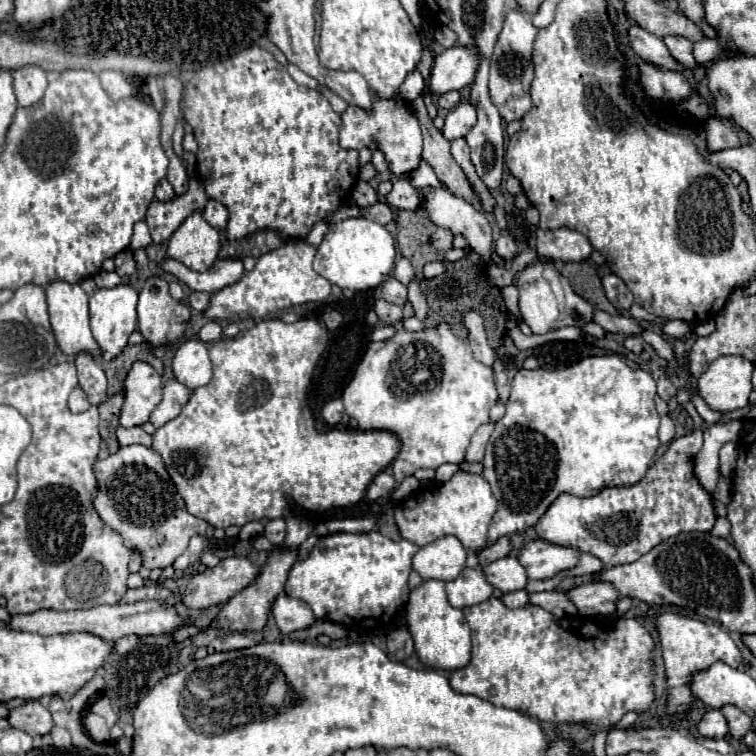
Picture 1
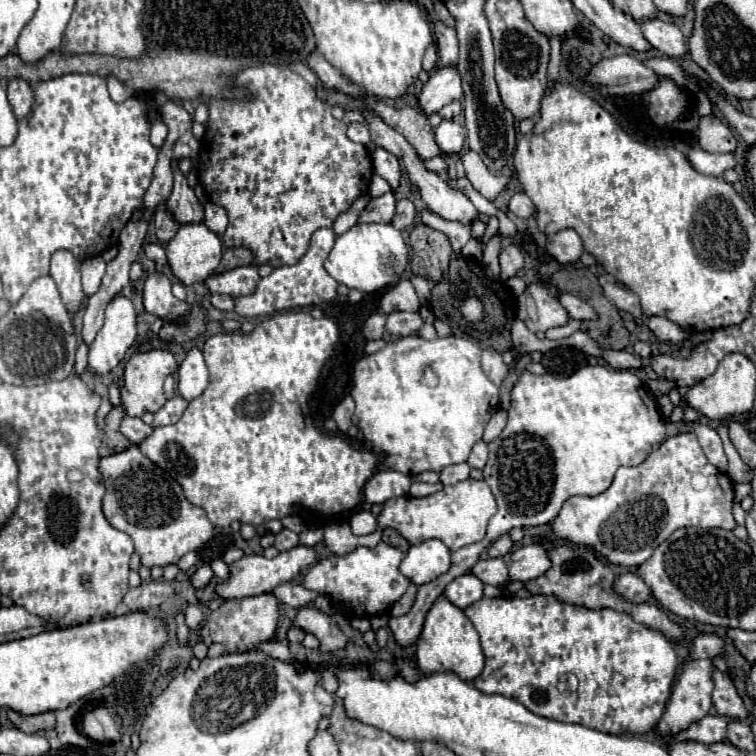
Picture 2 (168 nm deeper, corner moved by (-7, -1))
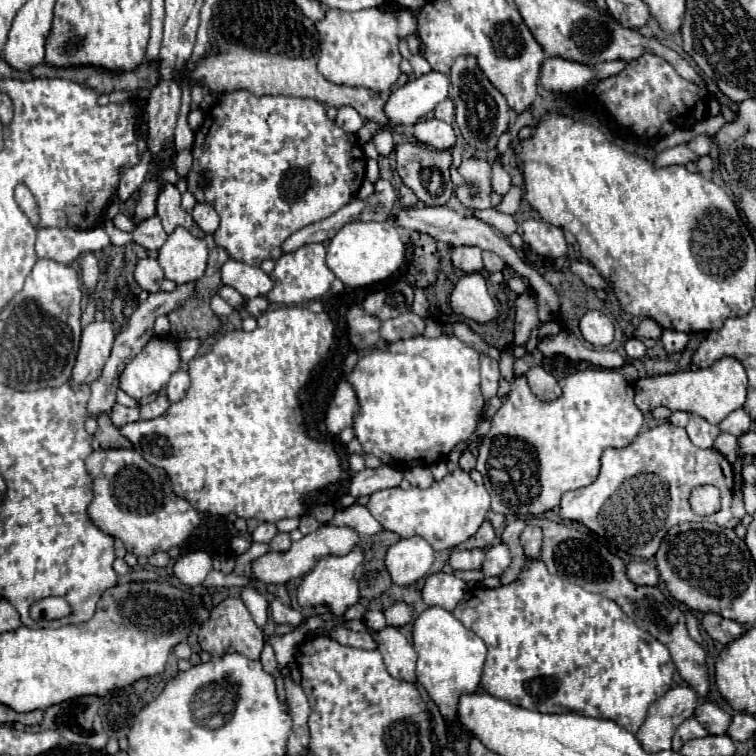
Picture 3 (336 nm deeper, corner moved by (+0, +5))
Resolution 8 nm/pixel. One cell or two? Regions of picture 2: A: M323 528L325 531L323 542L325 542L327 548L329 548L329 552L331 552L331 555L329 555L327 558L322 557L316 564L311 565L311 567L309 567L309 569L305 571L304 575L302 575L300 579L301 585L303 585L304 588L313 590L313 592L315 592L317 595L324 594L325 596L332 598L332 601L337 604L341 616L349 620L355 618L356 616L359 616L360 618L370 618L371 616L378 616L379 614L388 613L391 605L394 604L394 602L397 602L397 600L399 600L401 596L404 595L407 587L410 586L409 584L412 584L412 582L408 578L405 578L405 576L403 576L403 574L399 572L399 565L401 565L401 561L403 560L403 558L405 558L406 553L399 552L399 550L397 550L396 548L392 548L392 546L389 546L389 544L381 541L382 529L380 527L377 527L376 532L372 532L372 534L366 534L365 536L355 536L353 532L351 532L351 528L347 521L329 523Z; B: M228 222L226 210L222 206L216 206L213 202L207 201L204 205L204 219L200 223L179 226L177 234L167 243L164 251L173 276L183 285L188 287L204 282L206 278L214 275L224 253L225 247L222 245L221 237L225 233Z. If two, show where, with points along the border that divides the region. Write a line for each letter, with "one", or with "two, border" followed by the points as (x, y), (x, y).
A: two, border (380, 541), (373, 546), (357, 546), (346, 554), (331, 555)
B: two, border (202, 220), (211, 230), (220, 237)

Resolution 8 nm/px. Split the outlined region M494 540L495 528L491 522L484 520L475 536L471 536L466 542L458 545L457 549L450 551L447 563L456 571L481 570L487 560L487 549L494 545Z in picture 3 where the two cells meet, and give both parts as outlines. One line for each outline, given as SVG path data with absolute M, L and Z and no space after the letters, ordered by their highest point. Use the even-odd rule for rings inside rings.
M484 520L484 523L482 523L475 536L471 536L471 538L466 540L466 542L458 545L457 549L488 549L488 547L492 547L494 545L494 540L496 540L495 528L492 527L491 522Z
M452 549L448 564L456 571L481 570L484 567L487 549L460 550Z

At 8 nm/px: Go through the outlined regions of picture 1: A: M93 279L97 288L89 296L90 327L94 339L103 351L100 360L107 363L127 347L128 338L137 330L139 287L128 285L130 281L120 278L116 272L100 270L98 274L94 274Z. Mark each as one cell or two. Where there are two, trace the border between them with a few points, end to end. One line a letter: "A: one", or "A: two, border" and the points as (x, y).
A: two, border (125, 280), (115, 286), (97, 288)

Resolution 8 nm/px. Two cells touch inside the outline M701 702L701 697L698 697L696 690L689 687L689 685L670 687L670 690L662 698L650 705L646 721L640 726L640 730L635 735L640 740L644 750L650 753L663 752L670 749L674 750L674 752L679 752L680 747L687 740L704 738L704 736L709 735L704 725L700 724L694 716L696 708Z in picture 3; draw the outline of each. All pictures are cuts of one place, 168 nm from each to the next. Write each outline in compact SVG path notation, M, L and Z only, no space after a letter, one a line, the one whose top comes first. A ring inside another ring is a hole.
M676 685L648 708L646 721L635 735L650 753L672 749L673 735L684 720L696 713L701 697L689 685Z
M695 716L688 718L680 724L673 735L672 750L679 752L680 747L685 744L687 740L693 740L695 738L704 738L709 735L705 730L704 725L700 724Z

